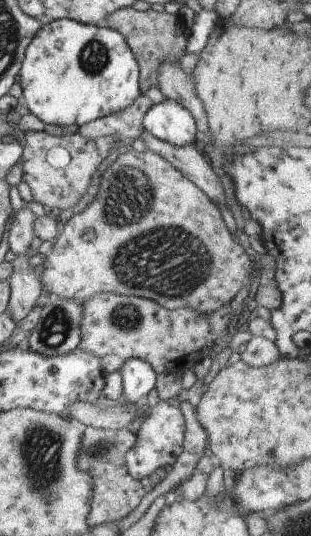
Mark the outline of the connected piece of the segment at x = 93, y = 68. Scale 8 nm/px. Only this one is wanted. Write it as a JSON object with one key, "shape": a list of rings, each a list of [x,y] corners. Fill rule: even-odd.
{"shape":[[[57,19],[47,24],[42,24],[36,33],[31,37],[29,44],[26,46],[24,57],[18,72],[19,86],[21,87],[21,101],[20,103],[26,110],[37,116],[44,124],[53,124],[53,126],[75,126],[80,127],[82,124],[94,121],[95,119],[116,113],[129,106],[137,95],[140,94],[138,78],[140,72],[138,71],[137,61],[134,59],[134,54],[130,47],[127,46],[125,39],[115,29],[107,27],[98,27],[97,25],[88,25],[87,23],[80,23],[71,19]]]}

